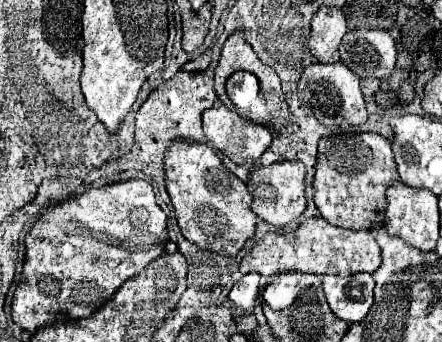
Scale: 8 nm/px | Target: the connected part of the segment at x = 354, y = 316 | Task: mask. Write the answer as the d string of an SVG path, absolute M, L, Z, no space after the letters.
M351 273L347 277L323 275L323 291L325 291L327 303L331 305L333 313L339 319L349 321L349 323L359 323L367 315L367 311L373 303L373 287L375 287L375 281L369 273Z

